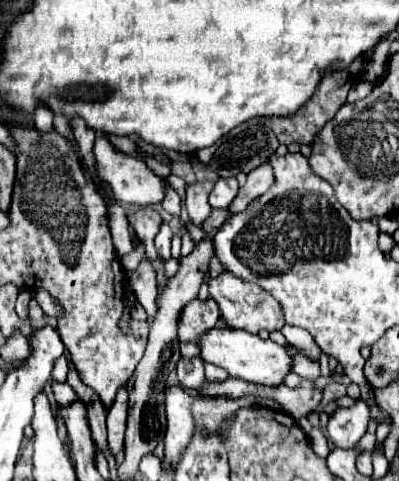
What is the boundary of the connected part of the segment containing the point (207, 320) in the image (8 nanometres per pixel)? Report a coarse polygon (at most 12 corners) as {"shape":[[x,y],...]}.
{"shape":[[208,297],[192,299],[180,313],[178,339],[184,357],[196,357],[194,337],[220,319]]}

